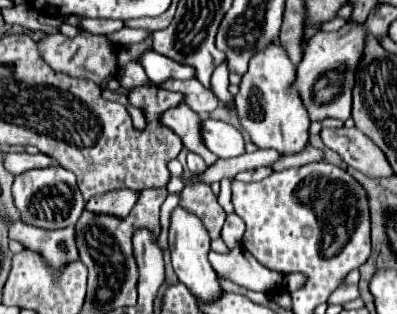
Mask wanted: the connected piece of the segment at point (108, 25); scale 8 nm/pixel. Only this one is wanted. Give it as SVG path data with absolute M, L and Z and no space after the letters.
M85 18L81 22L81 28L87 28L87 32L93 32L93 34L113 34L121 26L125 26L123 20L95 20L95 18Z

